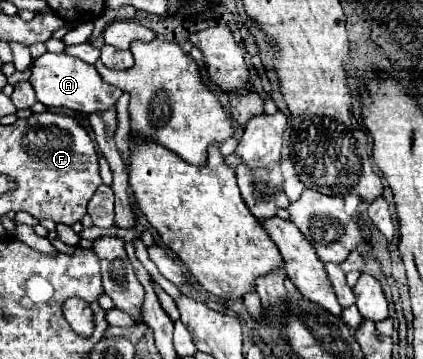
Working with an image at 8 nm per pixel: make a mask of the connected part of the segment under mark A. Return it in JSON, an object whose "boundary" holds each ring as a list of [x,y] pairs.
{"boundary":[[[45,52],[39,56],[33,64],[31,70],[31,84],[37,94],[37,100],[45,106],[65,106],[69,110],[81,112],[81,114],[93,114],[93,112],[103,112],[115,106],[115,102],[121,98],[123,90],[115,88],[113,84],[107,84],[101,74],[95,70],[95,66],[71,58],[65,52],[63,54],[51,54]]]}

